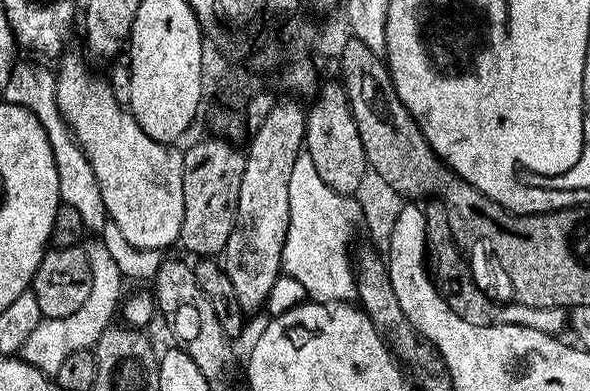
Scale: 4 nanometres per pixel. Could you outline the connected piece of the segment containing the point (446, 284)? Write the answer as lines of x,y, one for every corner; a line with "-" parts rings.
444,257
440,262
429,262
432,279
449,307
461,318
471,320
473,326
497,326
498,324
516,324
529,326
529,330
541,330
546,336
559,336
562,328
569,324
569,312
565,308
534,308
520,304
501,304
492,300
486,291
477,286
476,277
463,257
455,262
451,257

